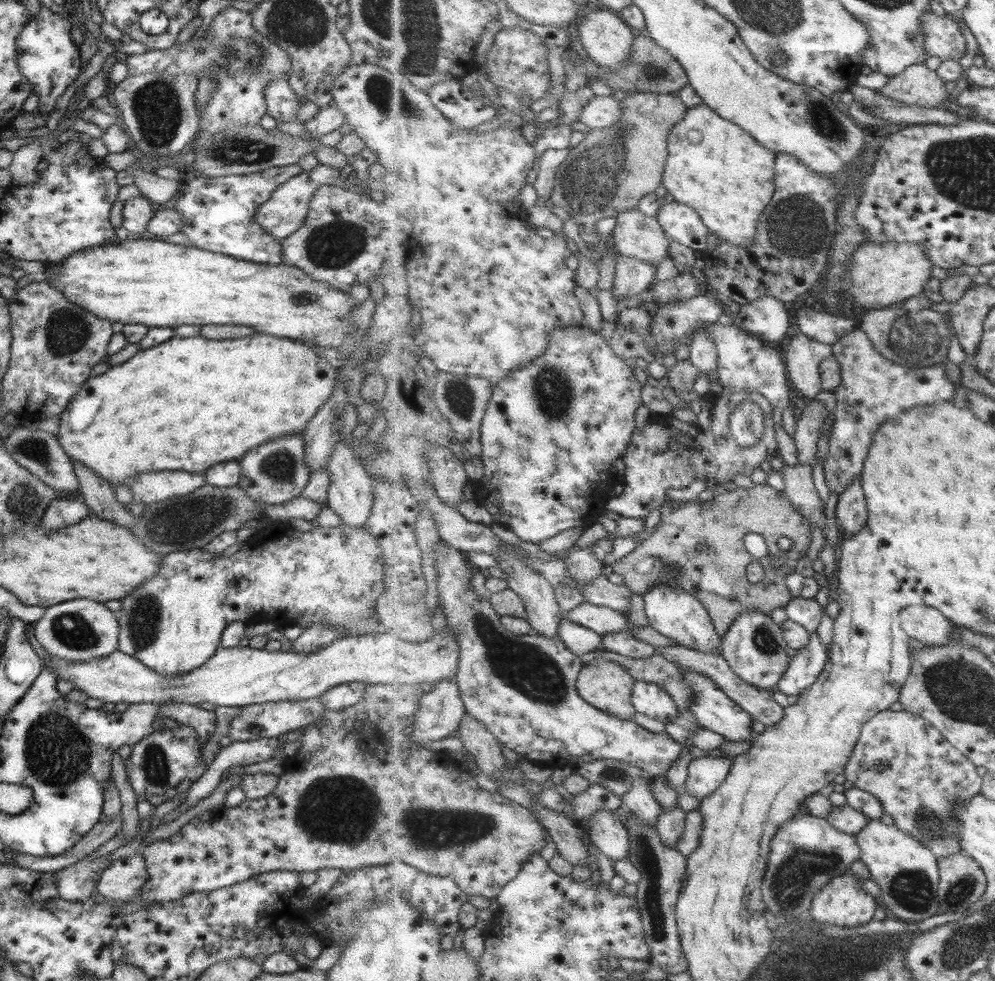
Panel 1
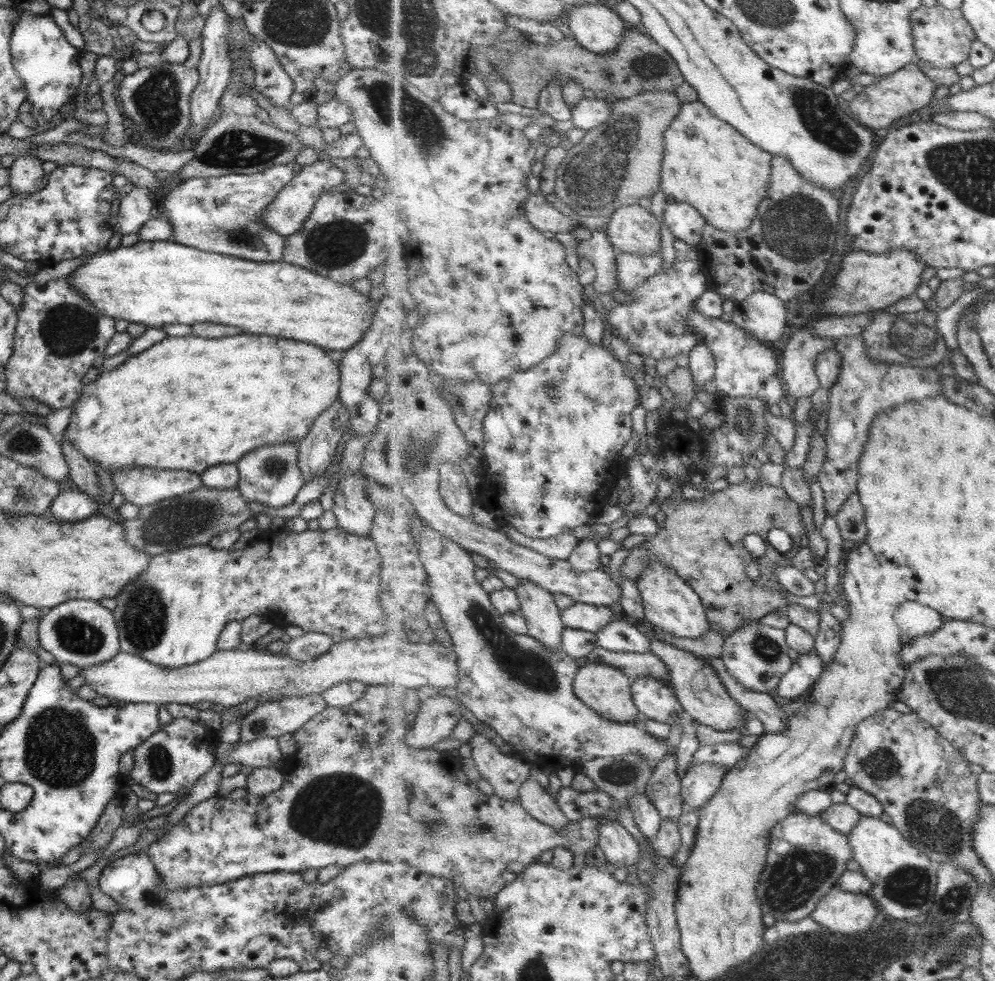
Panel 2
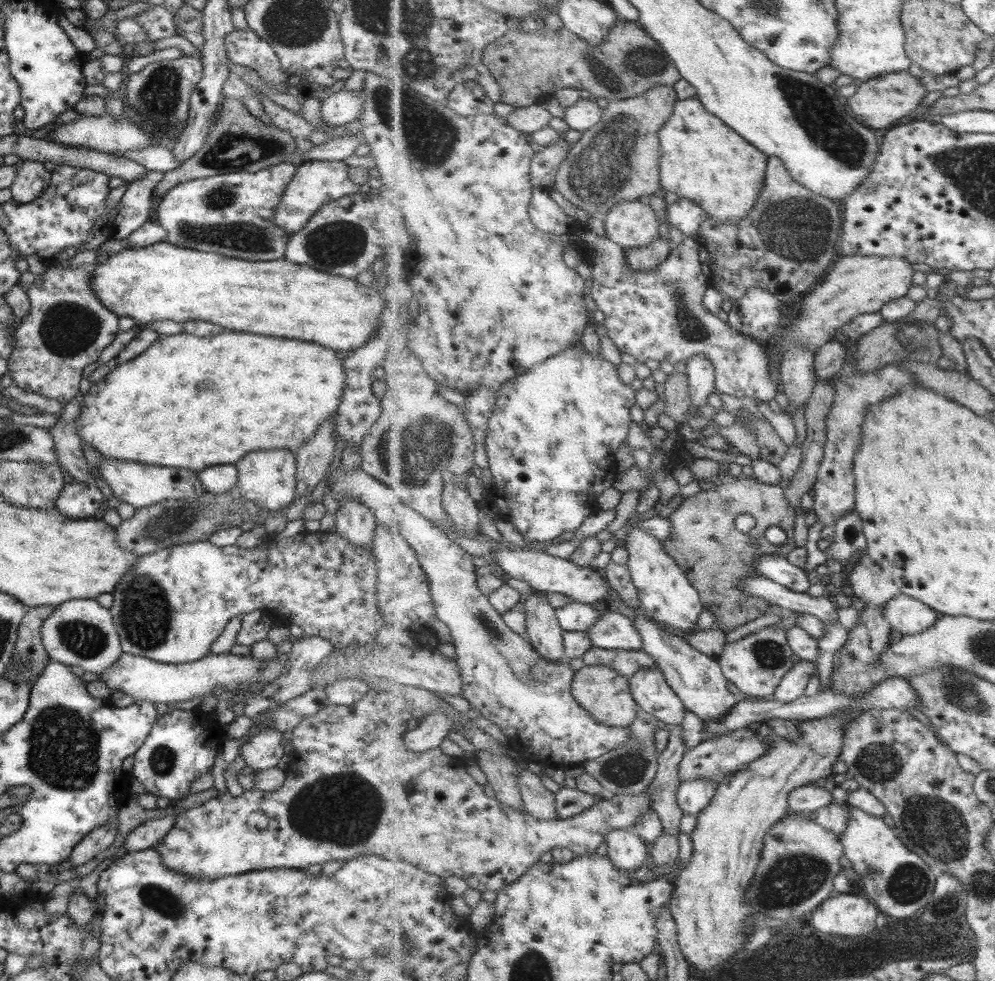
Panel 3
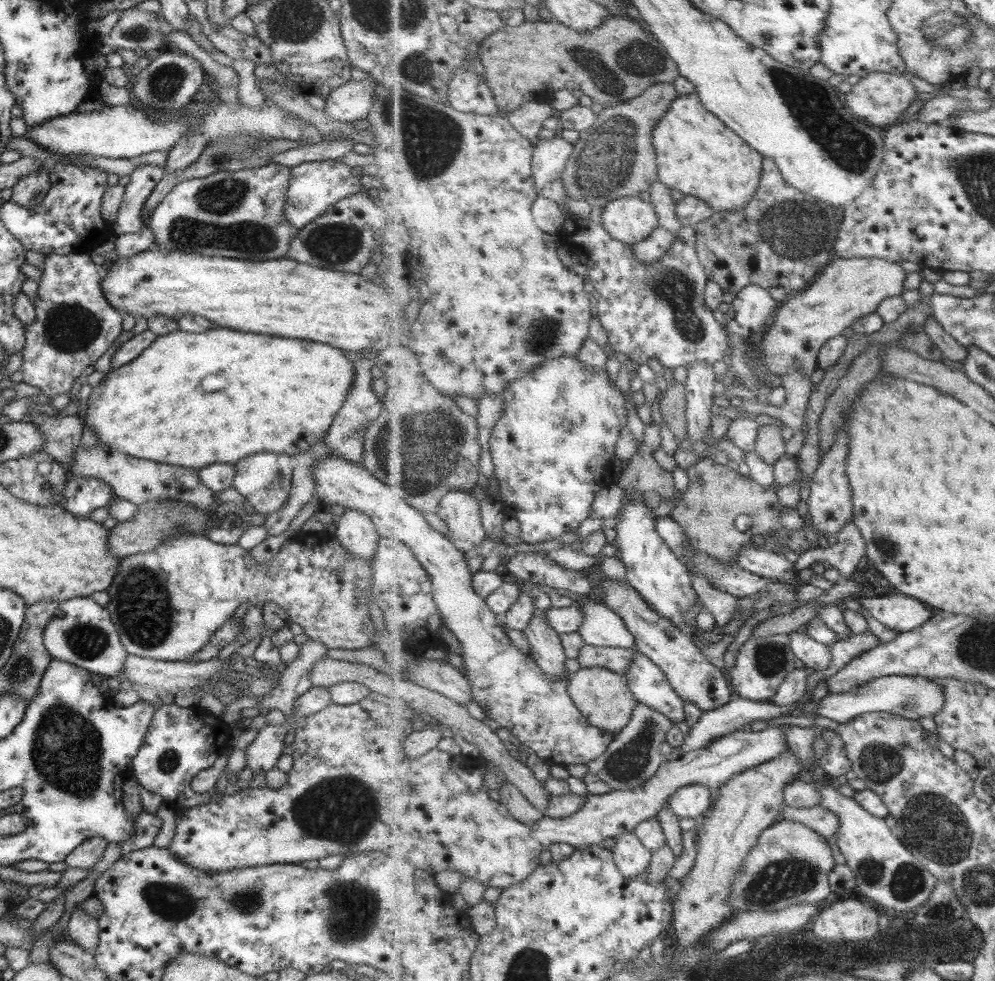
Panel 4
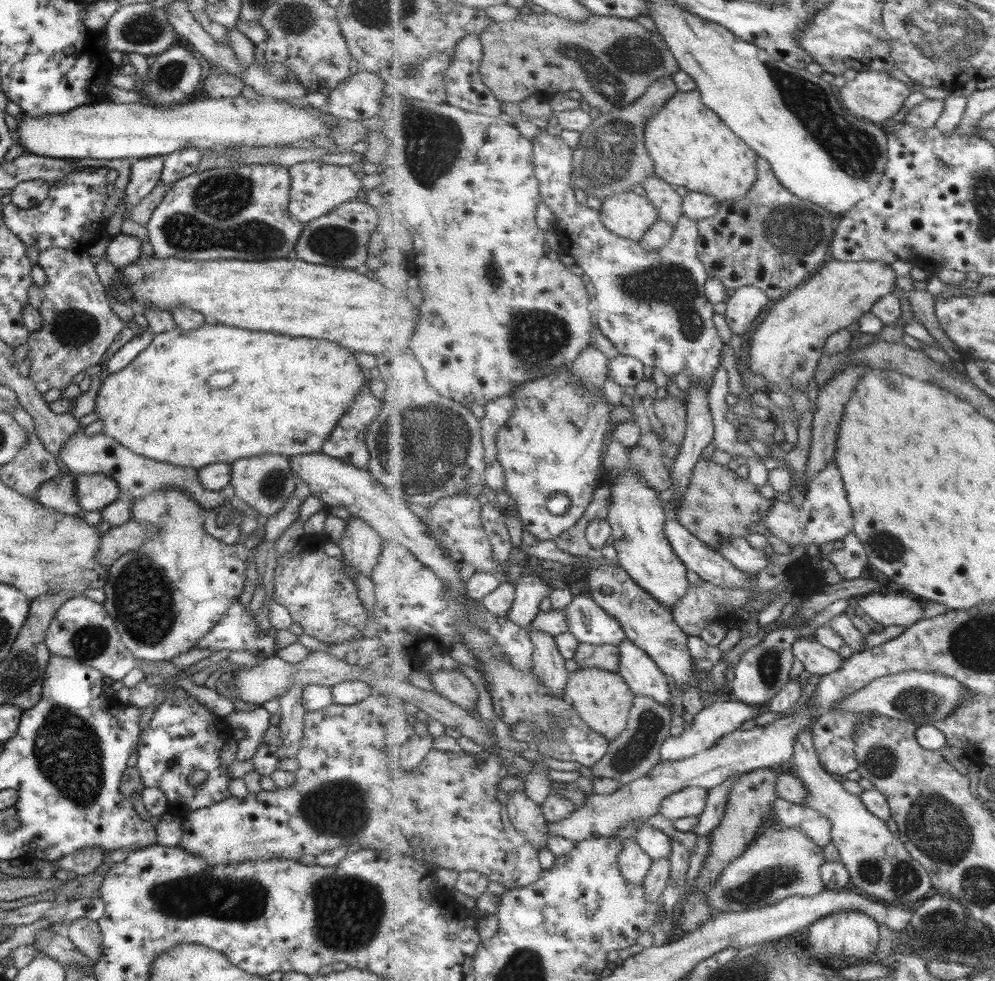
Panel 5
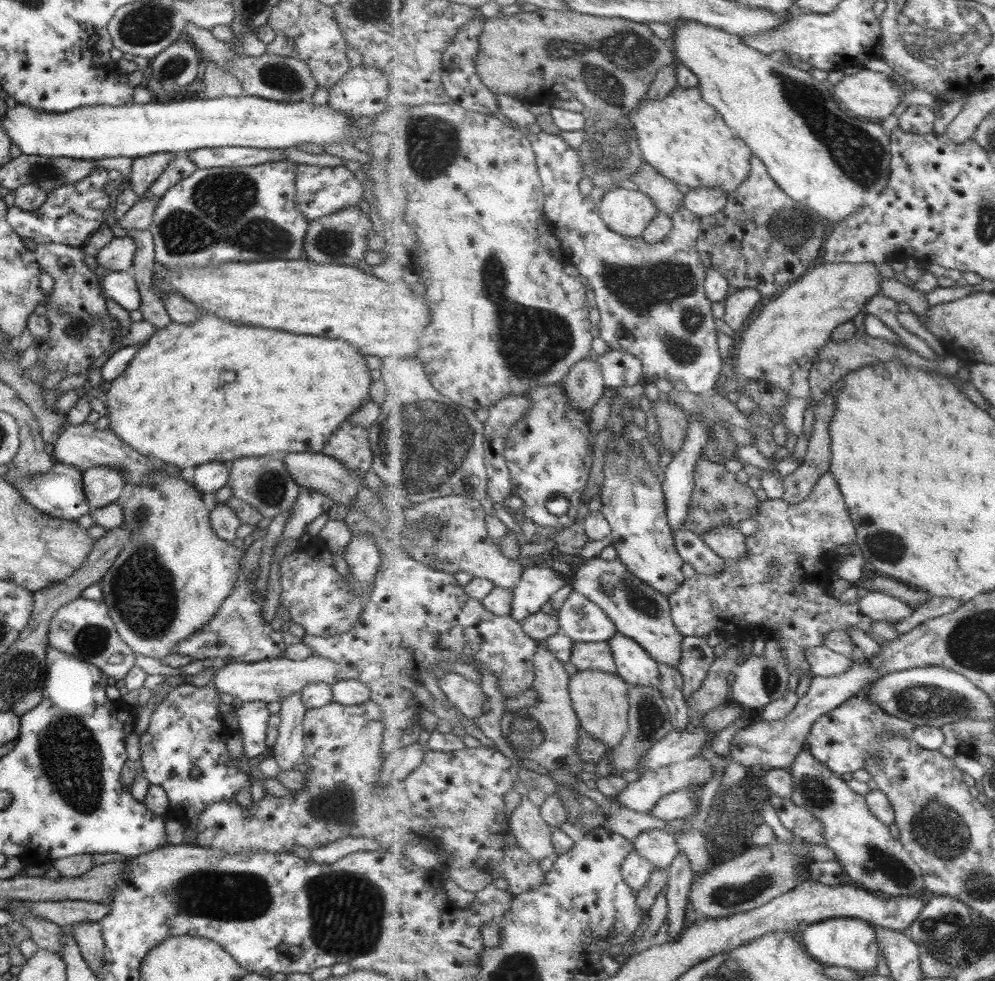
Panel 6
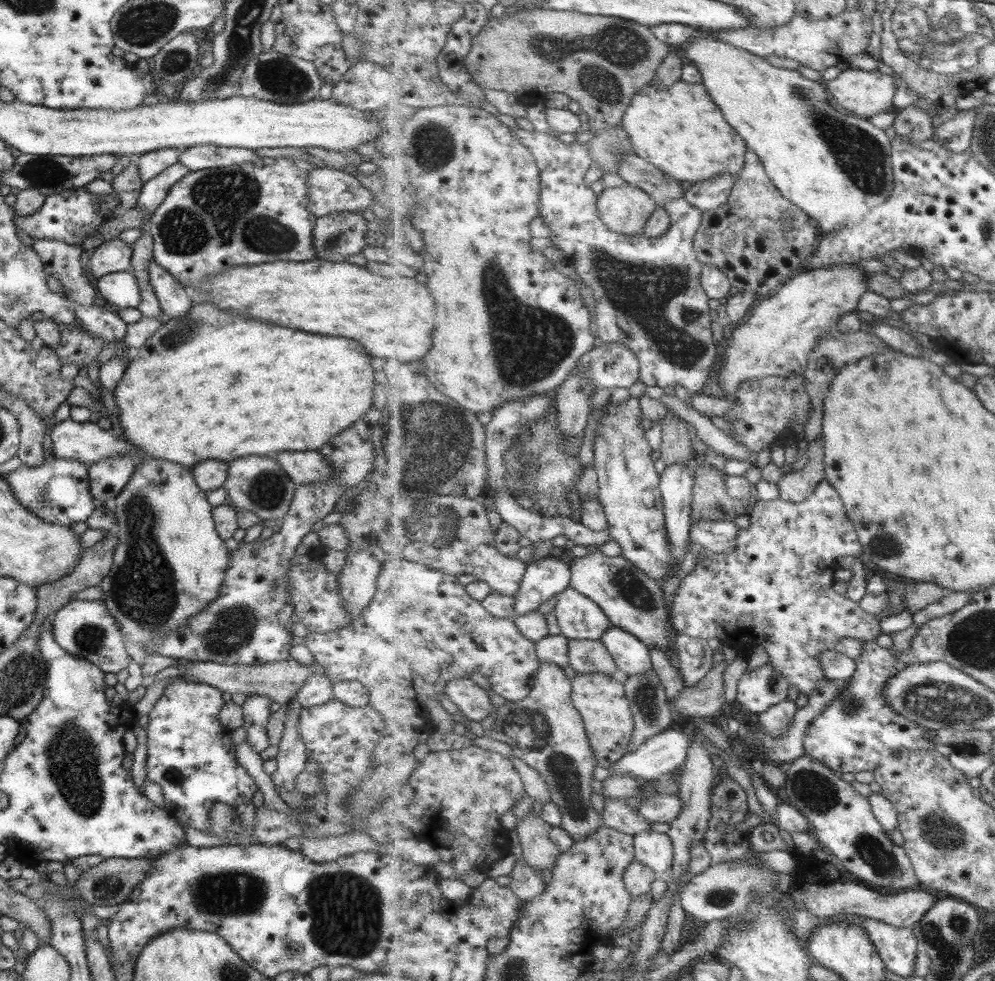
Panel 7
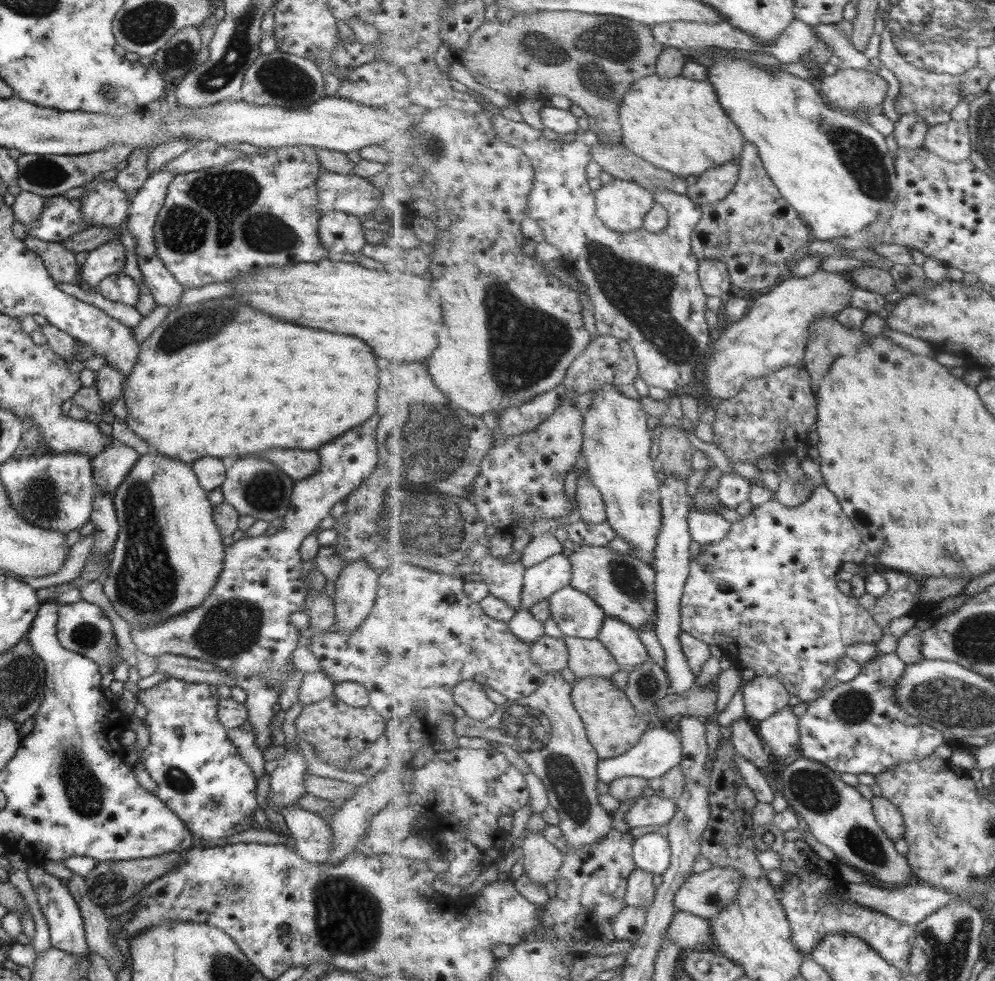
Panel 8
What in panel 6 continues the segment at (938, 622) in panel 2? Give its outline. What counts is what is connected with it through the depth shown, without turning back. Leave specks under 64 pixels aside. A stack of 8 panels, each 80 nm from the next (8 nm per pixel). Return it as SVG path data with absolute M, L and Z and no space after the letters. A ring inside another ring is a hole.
M870 591L860 599L860 604L865 614L873 620L883 619L886 623L905 620L915 612L908 602L884 592Z

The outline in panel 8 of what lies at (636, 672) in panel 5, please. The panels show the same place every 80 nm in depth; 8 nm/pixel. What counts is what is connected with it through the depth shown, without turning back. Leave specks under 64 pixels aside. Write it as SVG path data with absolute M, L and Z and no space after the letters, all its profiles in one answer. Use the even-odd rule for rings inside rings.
M606 616L598 640L611 651L621 668L626 670L634 670L650 659L639 632L619 618Z

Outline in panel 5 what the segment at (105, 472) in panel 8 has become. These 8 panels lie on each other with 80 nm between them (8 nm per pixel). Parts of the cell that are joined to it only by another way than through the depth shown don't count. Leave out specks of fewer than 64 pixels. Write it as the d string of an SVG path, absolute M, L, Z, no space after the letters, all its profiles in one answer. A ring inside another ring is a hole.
M104 474L74 476L73 490L79 512L100 512L105 506L114 502L119 493L116 482Z

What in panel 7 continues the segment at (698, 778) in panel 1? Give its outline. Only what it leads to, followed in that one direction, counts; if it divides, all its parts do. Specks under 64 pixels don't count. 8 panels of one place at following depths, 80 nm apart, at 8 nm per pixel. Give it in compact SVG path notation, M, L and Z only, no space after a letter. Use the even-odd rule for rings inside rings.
M658 793L639 806L640 813L646 821L673 822L683 810L684 804L679 795L666 795Z

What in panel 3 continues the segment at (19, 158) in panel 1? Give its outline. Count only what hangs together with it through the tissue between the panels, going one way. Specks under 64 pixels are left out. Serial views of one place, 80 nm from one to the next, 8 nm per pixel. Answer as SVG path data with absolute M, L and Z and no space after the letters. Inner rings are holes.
M19 160L17 164L17 172L8 186L11 200L18 203L31 202L45 190L50 172L41 163L31 160Z

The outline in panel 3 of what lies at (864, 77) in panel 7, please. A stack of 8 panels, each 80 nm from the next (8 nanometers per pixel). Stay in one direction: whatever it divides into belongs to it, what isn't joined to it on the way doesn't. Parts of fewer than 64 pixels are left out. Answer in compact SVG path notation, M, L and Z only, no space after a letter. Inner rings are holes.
M904 70L900 73L879 74L875 78L863 81L857 86L853 96L847 98L847 107L853 110L861 122L873 129L888 130L889 126L893 126L896 120L901 120L905 116L909 116L911 112L915 112L919 108L919 104L923 102L927 94L927 88L923 86L923 82L919 80L918 71Z

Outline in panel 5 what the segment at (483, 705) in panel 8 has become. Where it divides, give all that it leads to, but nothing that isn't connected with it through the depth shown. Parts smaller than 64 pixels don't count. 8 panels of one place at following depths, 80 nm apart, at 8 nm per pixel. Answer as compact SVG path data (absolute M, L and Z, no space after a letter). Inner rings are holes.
M440 670L428 674L434 690L441 696L448 698L451 702L462 706L466 711L471 711L477 706L479 692L475 684L461 673L454 670Z

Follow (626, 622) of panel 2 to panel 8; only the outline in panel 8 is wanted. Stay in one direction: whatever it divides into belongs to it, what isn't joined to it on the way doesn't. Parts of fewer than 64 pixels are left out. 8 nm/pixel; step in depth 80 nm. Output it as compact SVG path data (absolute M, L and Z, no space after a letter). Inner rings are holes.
M566 586L549 598L549 608L564 635L588 639L600 636L606 614L588 594Z

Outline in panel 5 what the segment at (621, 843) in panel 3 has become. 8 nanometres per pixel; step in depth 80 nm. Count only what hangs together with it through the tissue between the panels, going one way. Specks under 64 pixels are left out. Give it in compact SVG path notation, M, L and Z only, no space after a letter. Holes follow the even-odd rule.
M626 840L623 843L623 852L620 858L621 874L637 884L637 886L644 886L645 880L653 866L651 856L639 846L639 843L633 840Z

